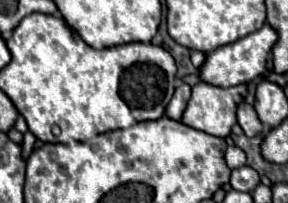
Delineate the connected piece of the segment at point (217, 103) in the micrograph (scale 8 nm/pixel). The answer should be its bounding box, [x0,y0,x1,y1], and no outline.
[181,82,247,138]

